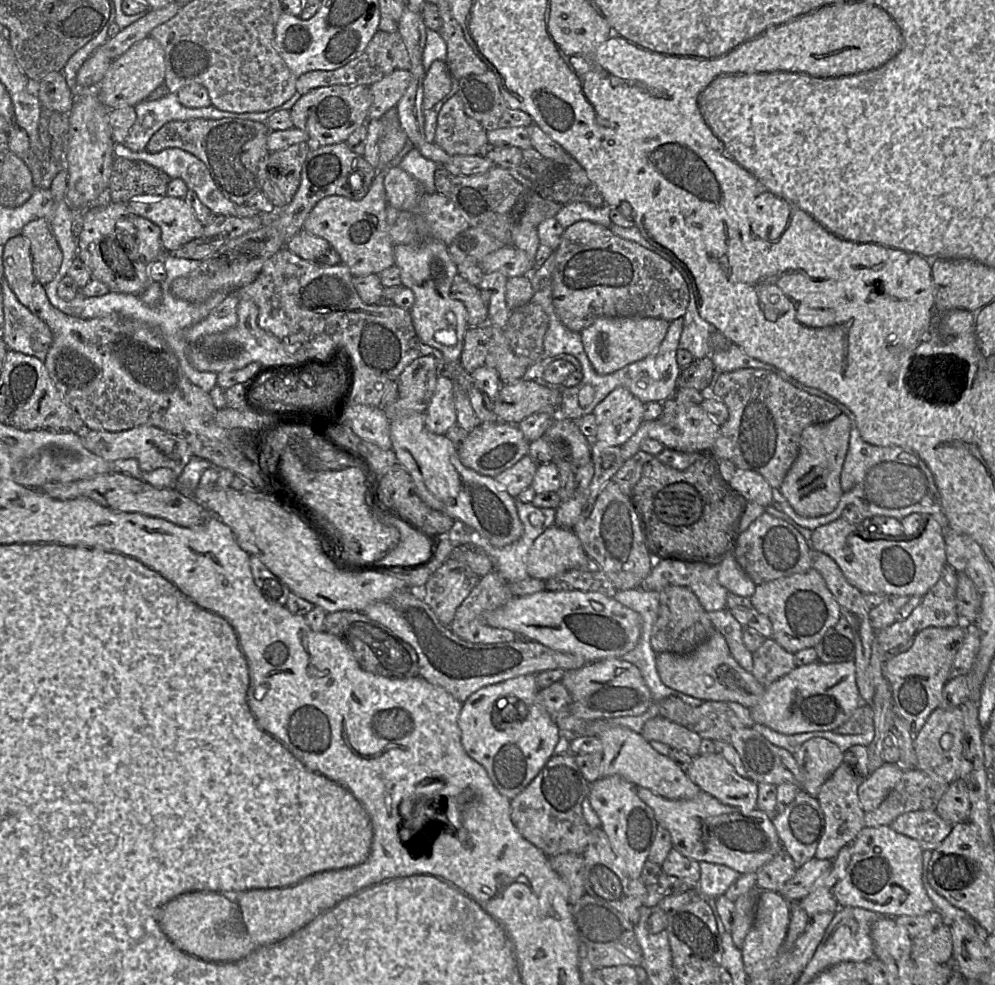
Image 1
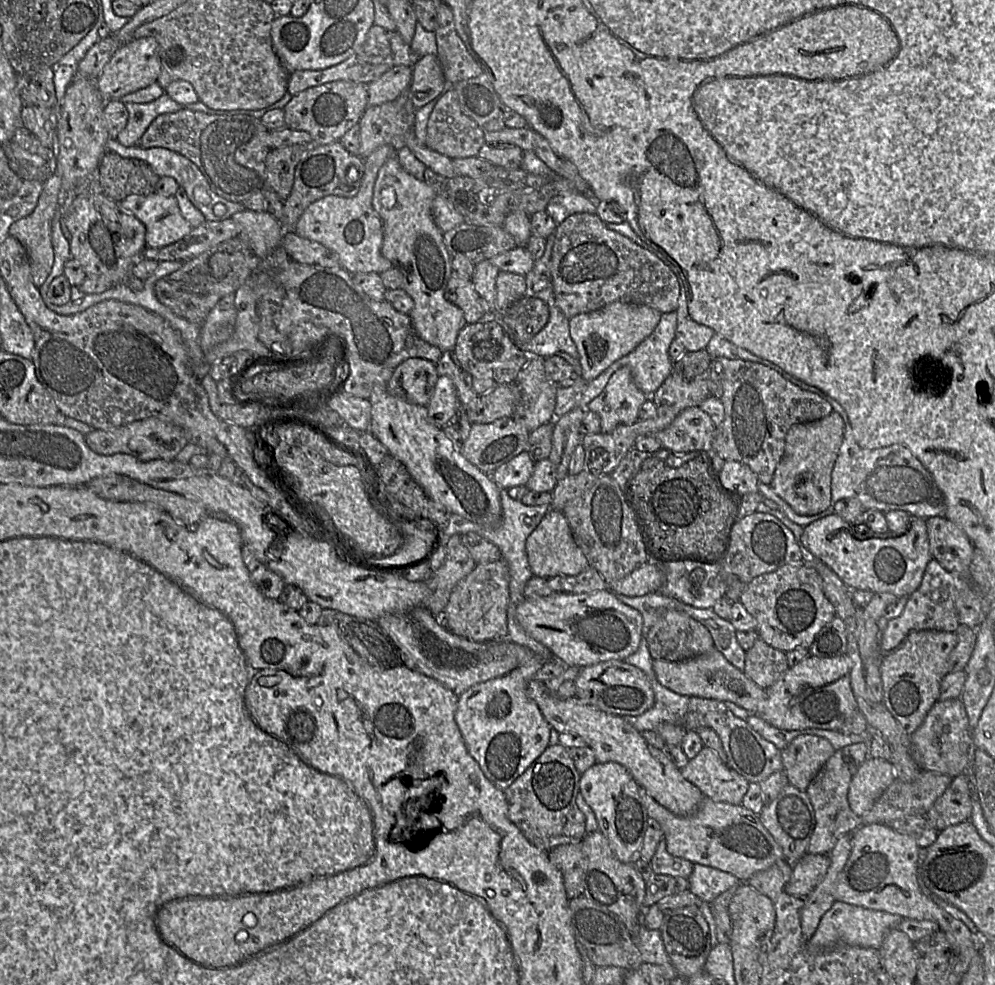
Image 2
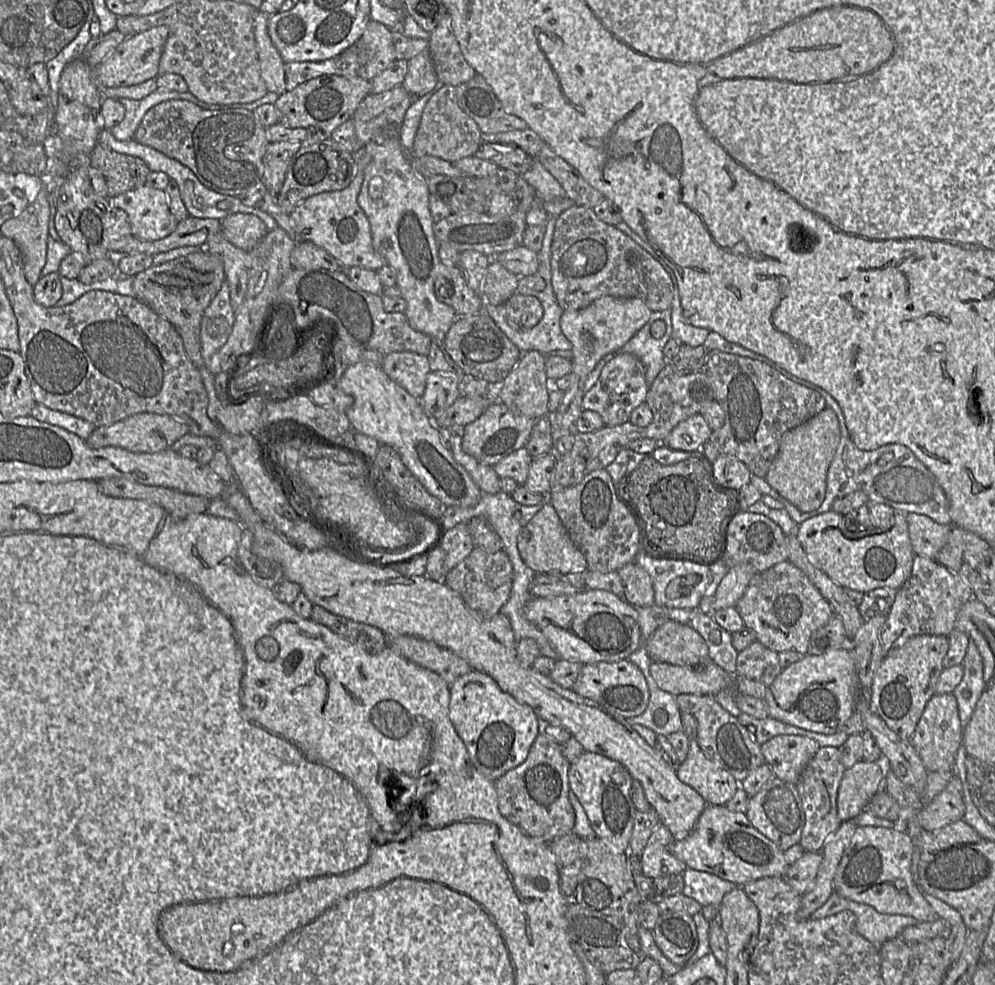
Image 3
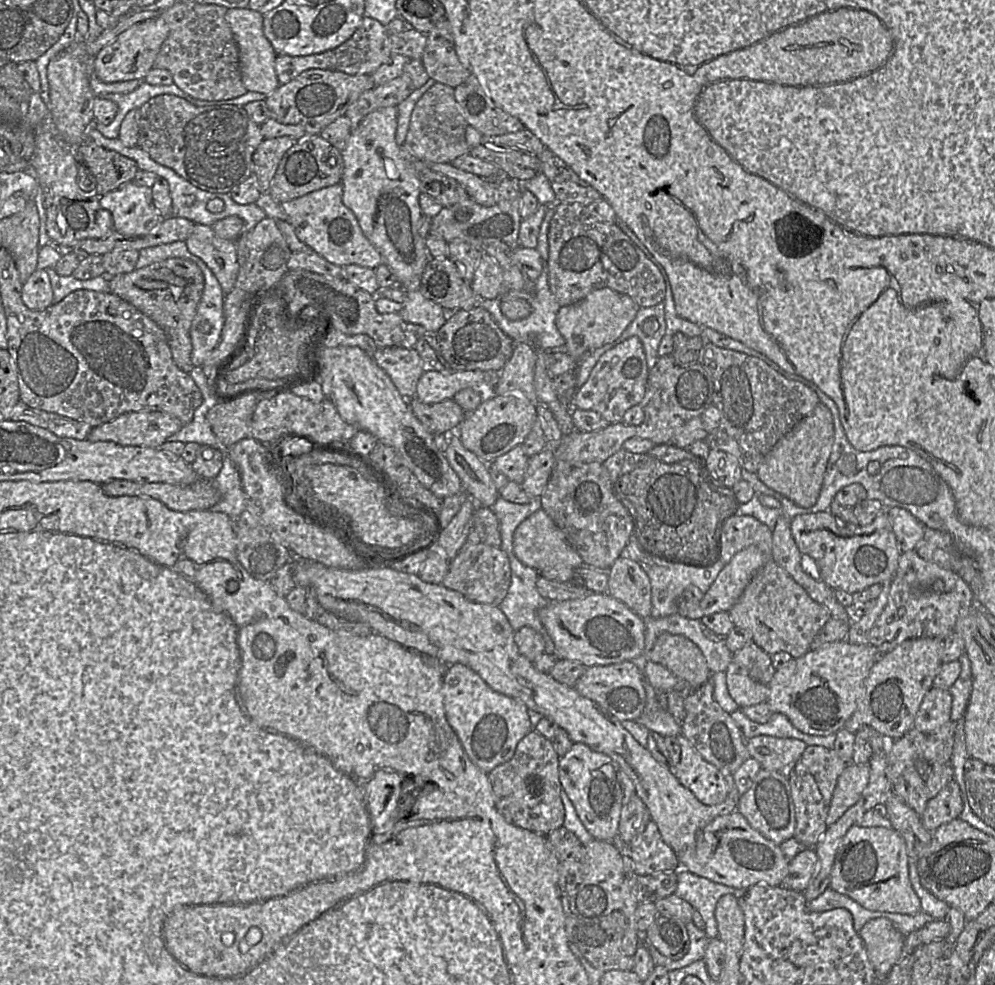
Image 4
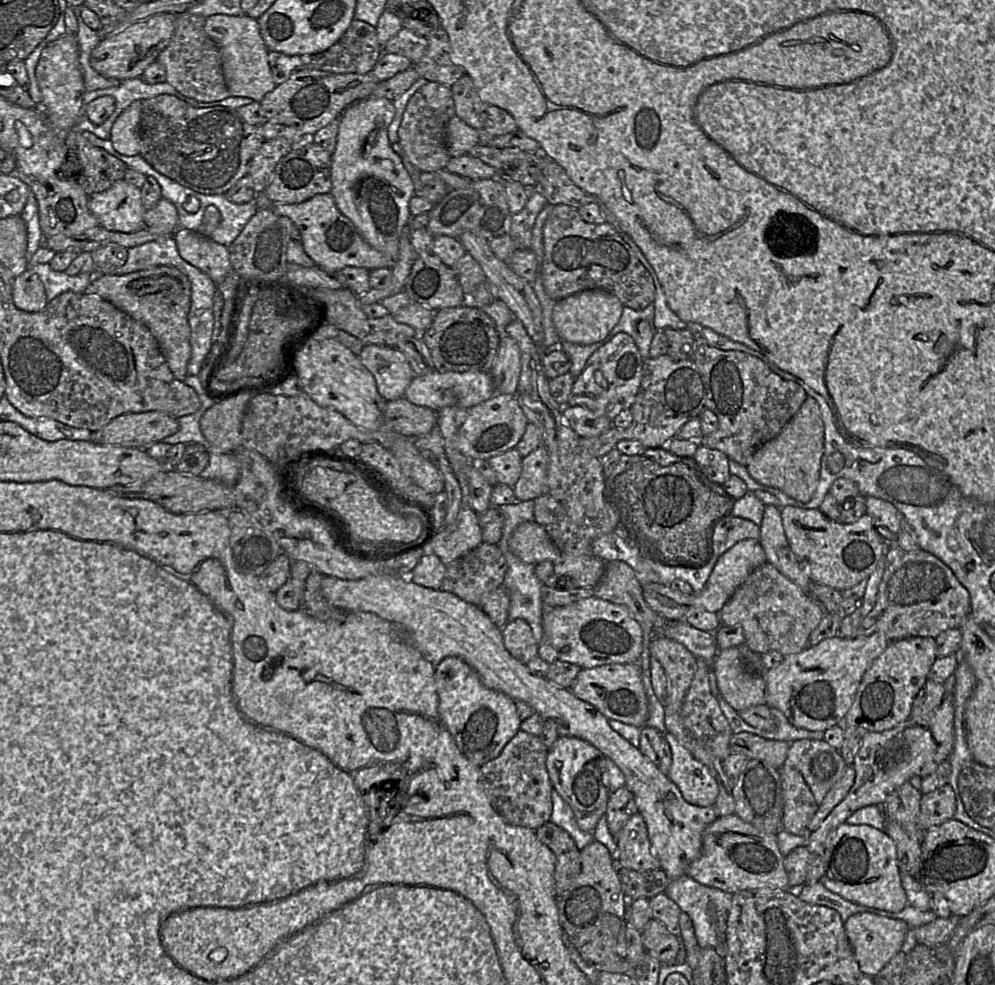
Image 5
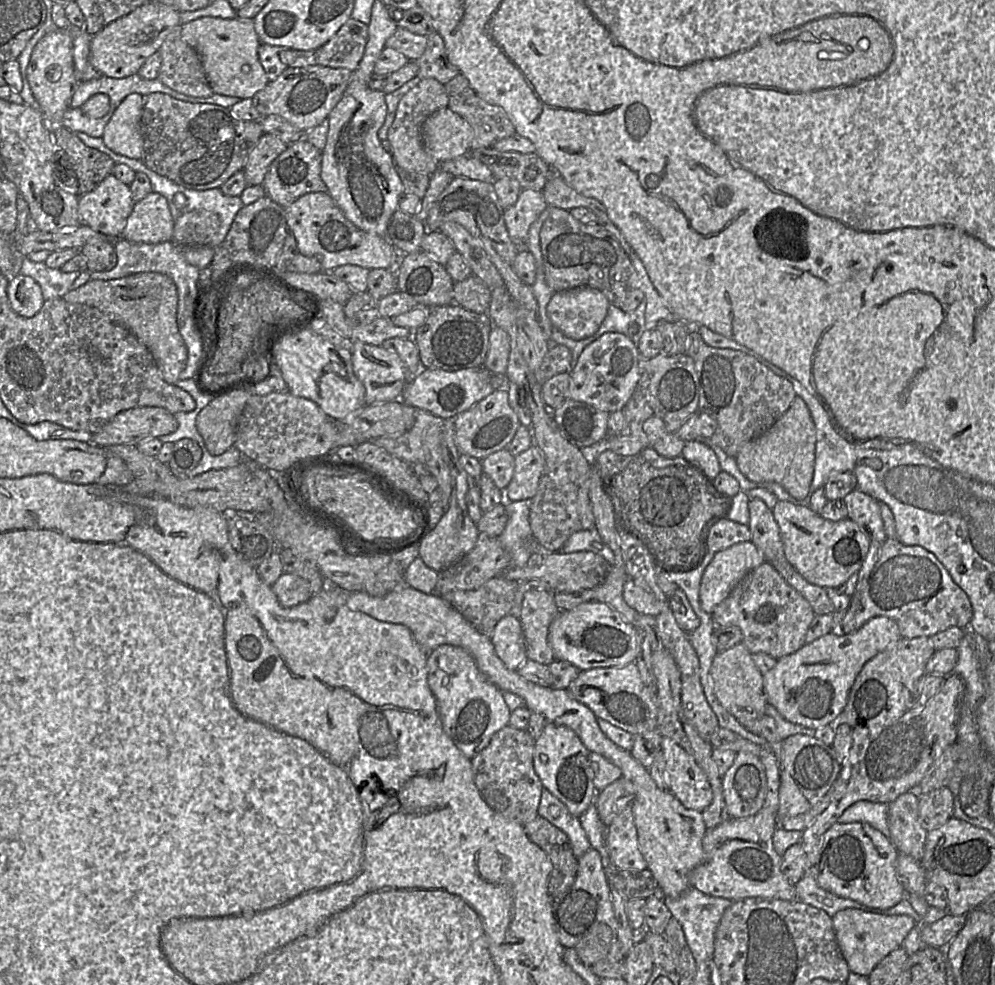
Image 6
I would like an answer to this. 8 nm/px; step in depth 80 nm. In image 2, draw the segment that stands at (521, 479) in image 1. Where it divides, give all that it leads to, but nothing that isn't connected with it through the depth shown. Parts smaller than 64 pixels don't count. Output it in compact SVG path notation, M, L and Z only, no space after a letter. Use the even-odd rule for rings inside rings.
M523 451L494 470L491 475L501 489L526 486L534 469L534 461L528 451Z

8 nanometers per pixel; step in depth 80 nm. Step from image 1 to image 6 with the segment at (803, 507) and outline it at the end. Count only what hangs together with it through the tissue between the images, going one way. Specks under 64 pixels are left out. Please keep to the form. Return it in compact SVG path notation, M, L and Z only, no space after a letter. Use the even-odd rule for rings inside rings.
M796 396L789 409L766 432L741 446L735 460L750 481L775 482L793 498L803 500L811 494L815 448L816 427L811 413L805 401Z

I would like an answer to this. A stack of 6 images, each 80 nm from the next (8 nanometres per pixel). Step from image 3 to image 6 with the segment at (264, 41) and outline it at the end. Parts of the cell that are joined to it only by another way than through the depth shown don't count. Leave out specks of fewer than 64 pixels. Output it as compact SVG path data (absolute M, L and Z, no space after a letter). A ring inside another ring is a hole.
M202 17L182 25L182 39L198 53L215 94L252 99L269 82L259 61L259 38L252 19Z

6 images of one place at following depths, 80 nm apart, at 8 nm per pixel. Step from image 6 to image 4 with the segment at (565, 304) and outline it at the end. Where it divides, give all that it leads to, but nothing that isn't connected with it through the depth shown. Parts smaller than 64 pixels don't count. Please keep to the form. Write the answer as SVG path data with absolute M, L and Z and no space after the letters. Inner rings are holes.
M608 288L595 290L583 300L561 306L556 317L556 326L565 339L568 354L578 361L586 353L617 340L634 320L640 306L629 296Z

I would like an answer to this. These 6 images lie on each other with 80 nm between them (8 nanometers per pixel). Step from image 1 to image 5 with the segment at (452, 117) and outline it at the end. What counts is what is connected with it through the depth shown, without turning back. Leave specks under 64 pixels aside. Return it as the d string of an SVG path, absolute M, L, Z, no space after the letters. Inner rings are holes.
M429 81L411 96L398 129L398 144L411 164L425 172L445 169L451 159L446 146L446 125L455 115L451 89L443 83Z

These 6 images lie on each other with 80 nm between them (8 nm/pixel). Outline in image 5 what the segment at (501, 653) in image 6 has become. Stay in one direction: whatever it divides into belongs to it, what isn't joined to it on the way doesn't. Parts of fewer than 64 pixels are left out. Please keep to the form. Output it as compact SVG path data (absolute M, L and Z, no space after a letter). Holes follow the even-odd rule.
M517 619L506 623L501 633L505 648L518 661L527 664L537 657L538 645L525 620Z

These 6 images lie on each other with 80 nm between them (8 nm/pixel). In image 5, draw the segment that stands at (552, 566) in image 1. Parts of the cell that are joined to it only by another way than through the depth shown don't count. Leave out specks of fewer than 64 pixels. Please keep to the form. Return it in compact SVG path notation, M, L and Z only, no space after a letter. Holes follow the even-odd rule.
M535 521L523 522L515 529L509 549L514 556L530 565L554 562L562 555L545 528Z

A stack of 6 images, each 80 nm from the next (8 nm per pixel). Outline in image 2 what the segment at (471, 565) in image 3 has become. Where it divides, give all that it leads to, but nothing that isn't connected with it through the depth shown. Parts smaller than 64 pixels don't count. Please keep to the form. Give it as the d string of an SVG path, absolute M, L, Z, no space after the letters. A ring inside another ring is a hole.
M501 559L476 564L474 569L454 587L440 619L452 633L474 642L507 640L507 607L510 601L509 570Z

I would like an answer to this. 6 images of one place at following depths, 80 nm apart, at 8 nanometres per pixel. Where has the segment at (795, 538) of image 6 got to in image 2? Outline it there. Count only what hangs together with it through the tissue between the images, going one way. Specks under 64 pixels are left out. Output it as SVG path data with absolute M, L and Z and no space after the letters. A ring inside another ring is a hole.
M831 514L803 527L798 542L806 554L825 563L851 590L887 592L897 597L907 597L919 587L926 566L933 559L925 519L911 516L910 526L904 534L887 539L858 540L855 535L862 536L850 523L836 514Z

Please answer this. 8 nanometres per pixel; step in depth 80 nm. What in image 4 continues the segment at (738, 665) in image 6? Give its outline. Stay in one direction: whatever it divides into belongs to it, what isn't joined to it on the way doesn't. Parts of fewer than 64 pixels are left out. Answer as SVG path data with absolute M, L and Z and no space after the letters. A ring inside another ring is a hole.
M731 661L725 674L728 692L739 708L766 702L768 685L753 680L736 662Z

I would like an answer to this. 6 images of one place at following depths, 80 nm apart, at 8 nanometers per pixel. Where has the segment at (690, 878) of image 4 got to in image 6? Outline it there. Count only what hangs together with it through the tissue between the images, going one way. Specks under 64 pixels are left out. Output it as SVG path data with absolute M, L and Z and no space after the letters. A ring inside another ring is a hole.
M690 887L678 898L664 898L672 917L680 923L685 939L696 965L712 959L715 945L715 934L725 910L730 906L730 900L706 895L694 887Z

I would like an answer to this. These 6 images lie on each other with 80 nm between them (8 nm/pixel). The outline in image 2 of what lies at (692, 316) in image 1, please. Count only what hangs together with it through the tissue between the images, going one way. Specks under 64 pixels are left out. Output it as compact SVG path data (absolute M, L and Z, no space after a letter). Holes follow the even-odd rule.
M682 283L680 286L681 291L678 307L675 311L677 315L675 339L680 342L687 351L706 349L715 331L691 319L688 313L687 291Z

